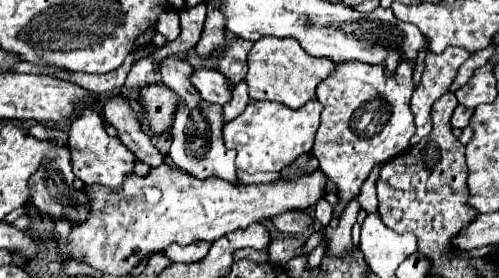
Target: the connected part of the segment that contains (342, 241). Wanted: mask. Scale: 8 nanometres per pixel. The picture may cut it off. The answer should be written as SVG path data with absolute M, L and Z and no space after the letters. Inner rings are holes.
M352 201L346 207L346 211L342 213L342 219L340 219L336 229L324 227L324 239L328 239L328 253L330 255L342 255L342 253L348 253L352 249L350 231L352 231L352 225L356 223L358 209L360 209L360 203Z

